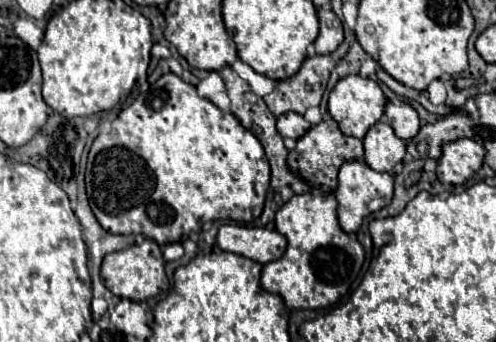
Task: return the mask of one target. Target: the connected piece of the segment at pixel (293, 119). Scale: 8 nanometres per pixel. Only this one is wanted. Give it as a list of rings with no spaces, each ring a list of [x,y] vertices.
[[[286,113],[286,115],[278,117],[276,127],[278,127],[278,133],[282,137],[300,139],[310,129],[310,123],[302,115],[298,115],[298,113]]]

